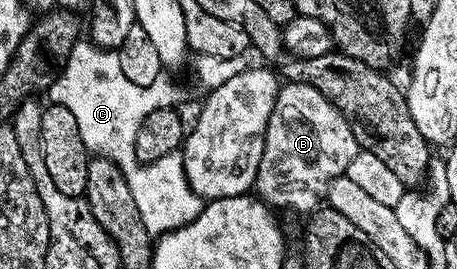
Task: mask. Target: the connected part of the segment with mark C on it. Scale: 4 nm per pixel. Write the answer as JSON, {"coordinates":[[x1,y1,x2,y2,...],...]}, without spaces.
{"coordinates":[[88,40,74,44,68,54,64,69,49,85,46,94,55,105,70,108,74,120,78,120,78,132,82,132,82,144,93,155,114,160,124,169,125,174,134,172,138,165,136,160,136,141,138,128,150,112,163,106,172,106,176,94,172,90,156,90,155,85,139,86,130,84,118,64,115,52,105,50]]}

